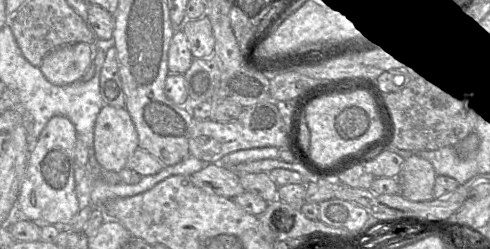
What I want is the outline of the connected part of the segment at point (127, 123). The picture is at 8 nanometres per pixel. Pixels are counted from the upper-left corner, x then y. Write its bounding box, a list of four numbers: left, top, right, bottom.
[94,105,139,172]

